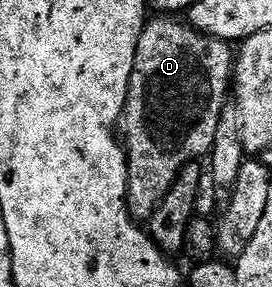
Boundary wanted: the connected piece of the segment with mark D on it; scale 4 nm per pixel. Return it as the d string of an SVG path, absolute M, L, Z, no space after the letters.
M177 18L157 19L161 20L150 19L141 31L123 113L123 147L129 162L129 215L137 222L152 218L183 166L200 161L213 151L215 130L219 130L228 101L225 99L231 96L231 81L235 76L235 52L229 49L230 41L196 32L189 23L180 24Z

